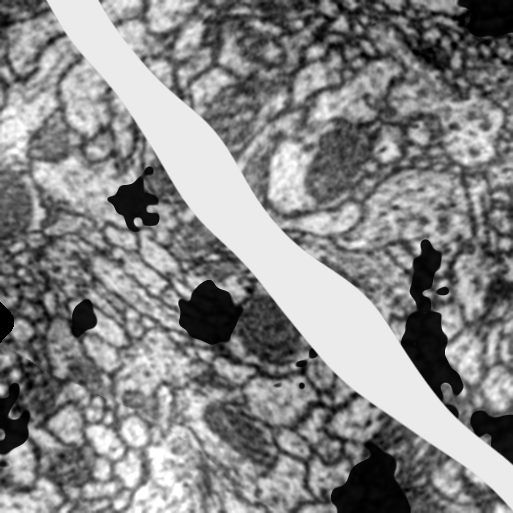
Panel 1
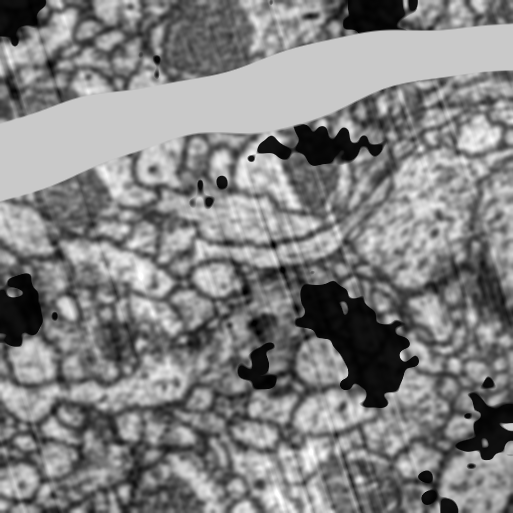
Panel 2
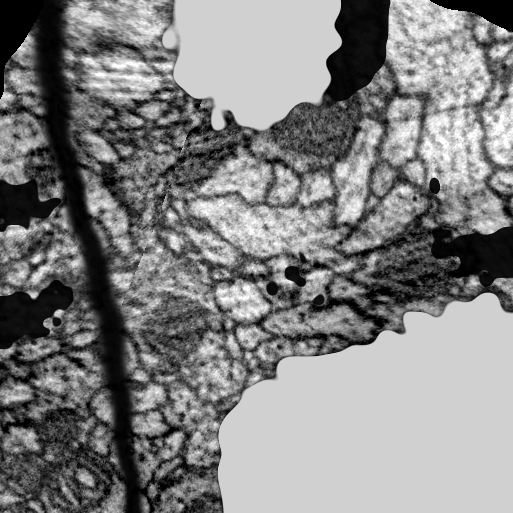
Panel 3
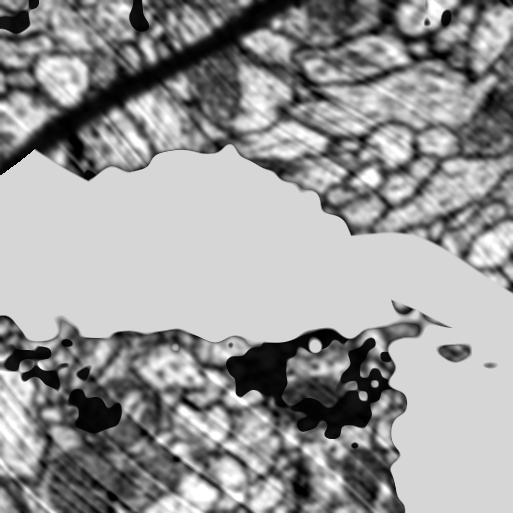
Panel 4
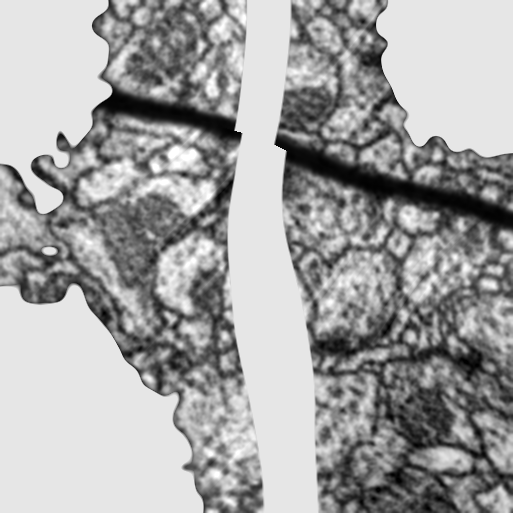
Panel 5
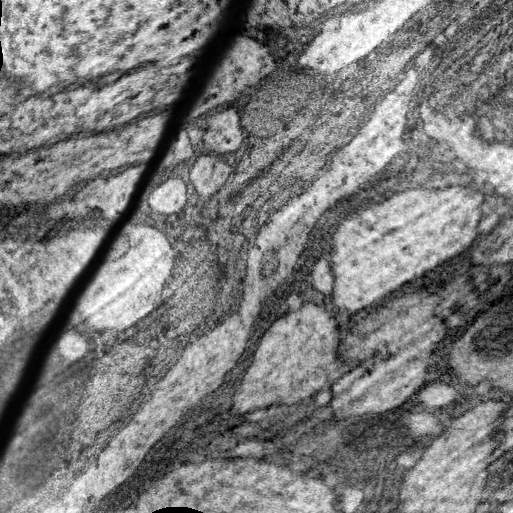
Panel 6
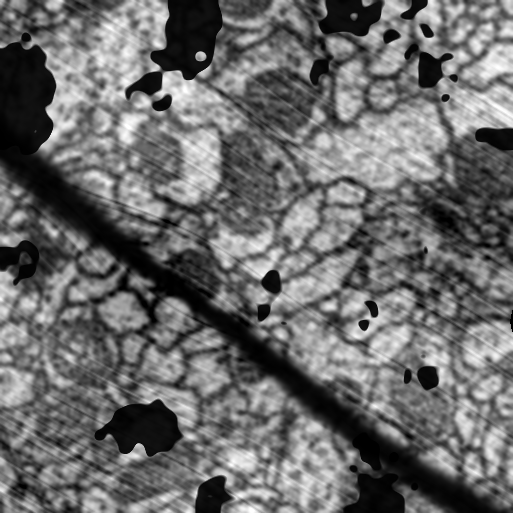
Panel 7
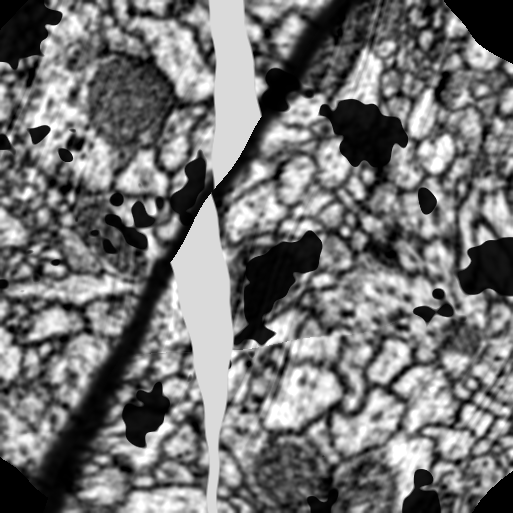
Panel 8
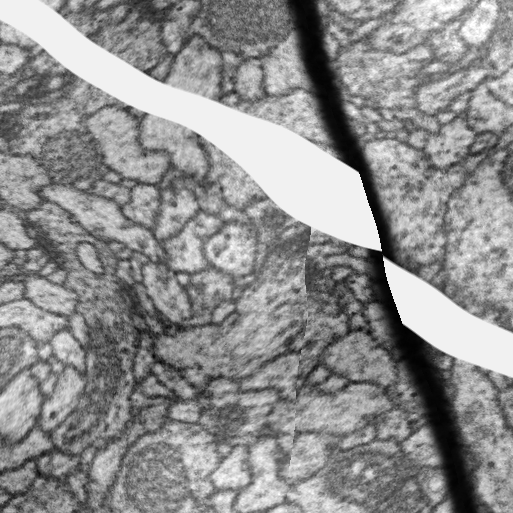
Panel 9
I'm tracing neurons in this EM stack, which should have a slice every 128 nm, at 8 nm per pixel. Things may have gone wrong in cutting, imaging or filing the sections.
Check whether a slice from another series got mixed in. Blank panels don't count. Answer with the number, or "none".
6

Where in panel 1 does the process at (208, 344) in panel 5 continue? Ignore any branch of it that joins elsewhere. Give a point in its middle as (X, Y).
(386, 146)

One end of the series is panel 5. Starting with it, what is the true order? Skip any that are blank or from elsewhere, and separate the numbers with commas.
5, 7, 1, 4, 8, 3, 2, 9

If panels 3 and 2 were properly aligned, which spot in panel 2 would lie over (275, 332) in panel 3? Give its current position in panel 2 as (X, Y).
(173, 297)

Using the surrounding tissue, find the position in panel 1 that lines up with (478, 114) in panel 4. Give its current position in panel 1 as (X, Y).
(84, 198)

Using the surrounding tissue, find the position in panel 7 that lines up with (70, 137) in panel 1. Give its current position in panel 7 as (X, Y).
(403, 86)

